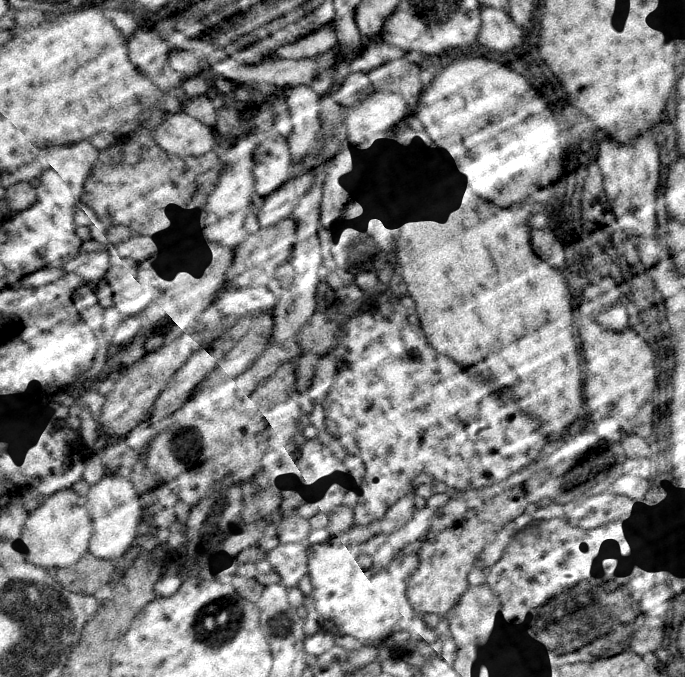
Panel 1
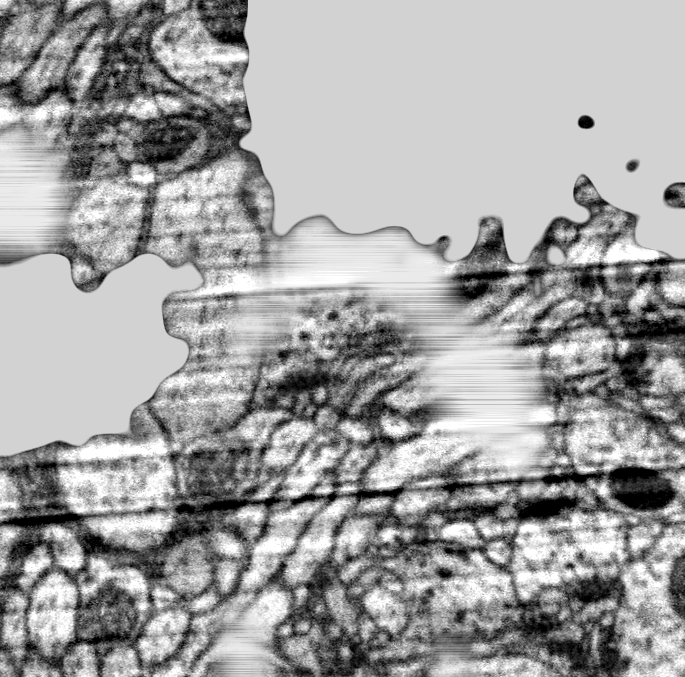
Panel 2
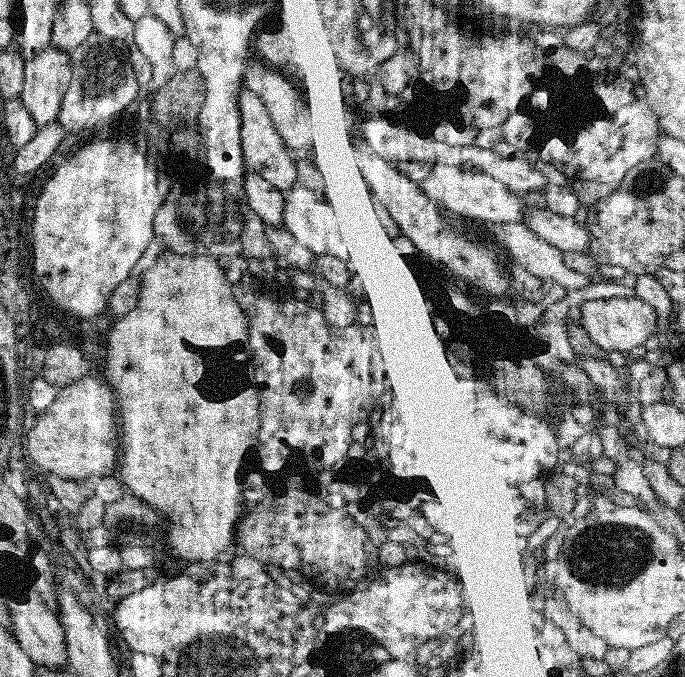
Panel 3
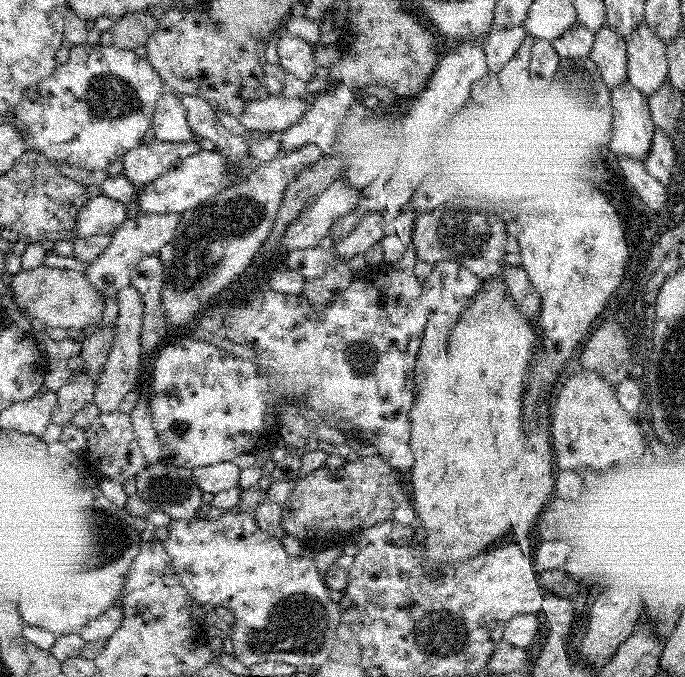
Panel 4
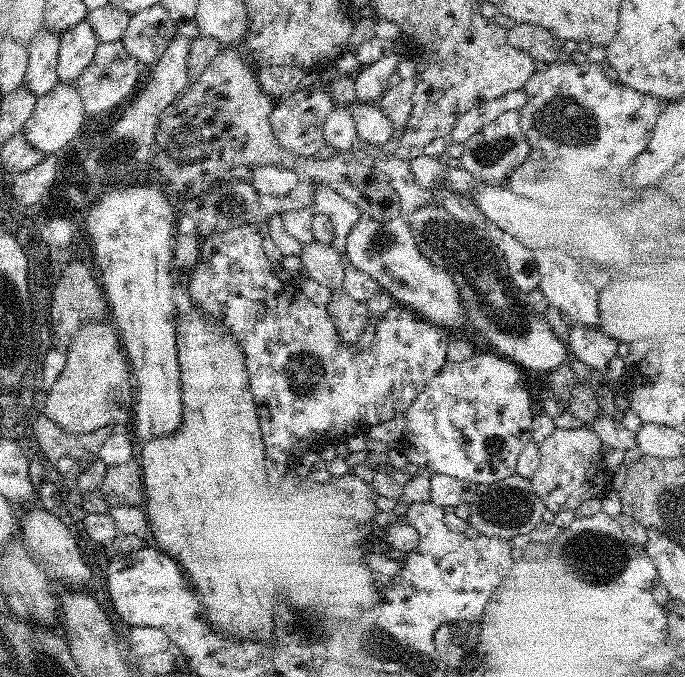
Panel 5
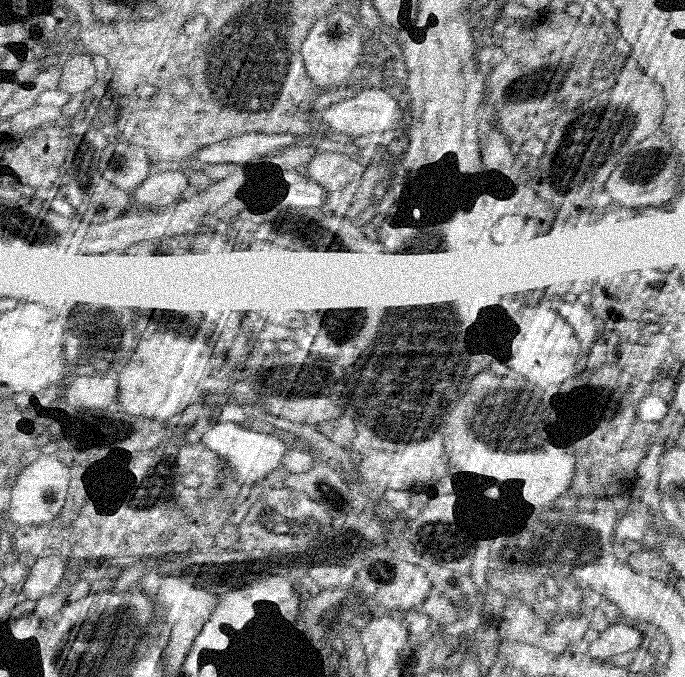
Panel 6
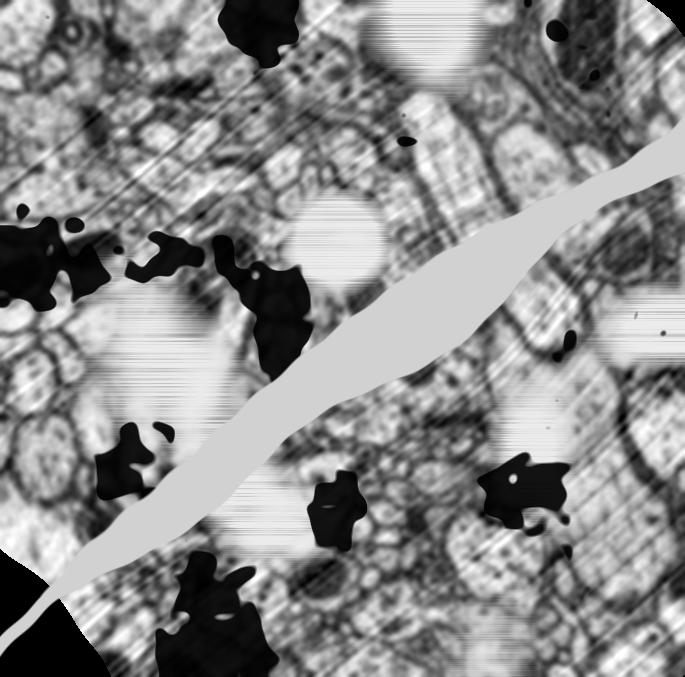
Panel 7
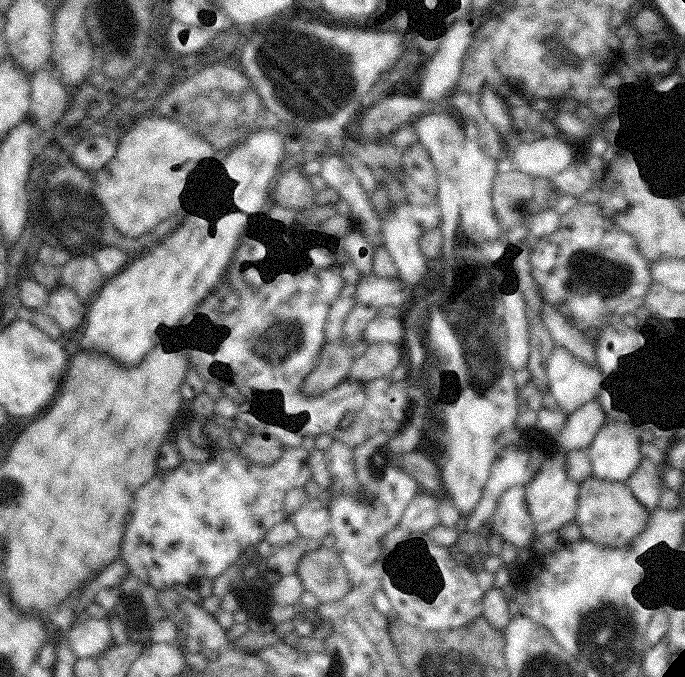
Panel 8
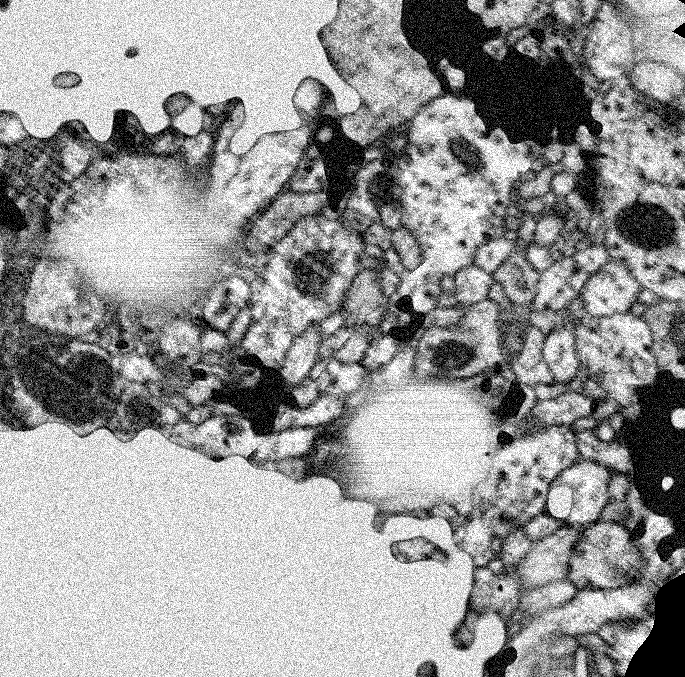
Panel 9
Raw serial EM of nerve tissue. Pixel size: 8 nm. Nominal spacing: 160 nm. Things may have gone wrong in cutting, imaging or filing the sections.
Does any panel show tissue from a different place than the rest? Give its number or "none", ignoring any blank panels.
6

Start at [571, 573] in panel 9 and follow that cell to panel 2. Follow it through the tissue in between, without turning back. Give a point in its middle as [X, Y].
[591, 348]

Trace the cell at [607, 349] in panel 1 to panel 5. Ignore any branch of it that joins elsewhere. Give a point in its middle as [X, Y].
[94, 390]

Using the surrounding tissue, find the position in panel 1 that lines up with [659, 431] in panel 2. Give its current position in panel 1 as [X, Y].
[2, 383]

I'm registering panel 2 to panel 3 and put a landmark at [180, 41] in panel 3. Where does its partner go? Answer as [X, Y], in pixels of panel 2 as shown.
[188, 637]

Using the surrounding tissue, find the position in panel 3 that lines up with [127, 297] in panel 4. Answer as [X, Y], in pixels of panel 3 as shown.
[568, 312]

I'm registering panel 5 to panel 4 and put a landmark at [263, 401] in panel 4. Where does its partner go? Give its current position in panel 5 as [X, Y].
[413, 422]

